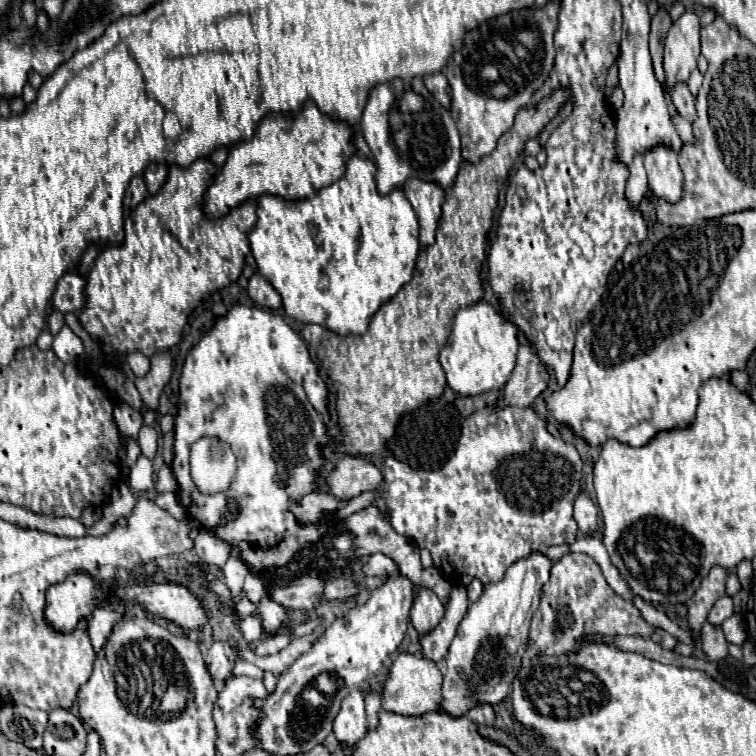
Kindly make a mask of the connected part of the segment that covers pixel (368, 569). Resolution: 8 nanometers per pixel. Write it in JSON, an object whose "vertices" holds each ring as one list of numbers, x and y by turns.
{"vertices":[[373,554,367,558,363,570,367,576,389,576,397,572,397,564,385,554]]}

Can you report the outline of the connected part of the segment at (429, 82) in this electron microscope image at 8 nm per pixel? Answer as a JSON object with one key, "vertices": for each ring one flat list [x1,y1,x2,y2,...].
{"vertices":[[443,72,427,76,425,78,425,86,435,96,435,100,439,100,439,104,443,104,443,108,451,106,451,88,449,88,447,76]]}

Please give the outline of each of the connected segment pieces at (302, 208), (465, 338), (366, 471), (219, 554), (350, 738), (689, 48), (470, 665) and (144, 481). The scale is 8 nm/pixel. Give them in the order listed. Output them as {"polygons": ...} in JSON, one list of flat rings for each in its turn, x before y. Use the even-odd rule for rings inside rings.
{"polygons":[[[351,156,341,180,321,188,313,198,286,201,263,194,257,198,257,224,249,230,257,270,281,294,285,314,303,324,319,324,339,336,365,332,371,316,413,276,419,254,419,222,401,188,381,196,375,188,375,164]],[[481,300,473,306,461,308,455,314,449,342,439,354,441,366,449,378,449,386,461,396,475,396,503,388,515,368,515,354,519,348,517,336,519,328,515,322,489,302]],[[345,456,327,476,329,492,337,498,351,500,365,490,375,490,383,482,381,470,363,456]],[[201,530,199,536,195,538,195,552,209,566,221,568,229,558,229,550,231,550,231,546,227,542,219,540,217,536,213,536,207,530]],[[351,692,343,698,341,710,333,722,333,732,343,744,357,744,367,734,367,718,365,718,365,702,361,692]],[[685,12,673,22,665,46,663,46,663,68,665,68,665,92,671,94,673,86,687,82,691,72,697,68,699,58,699,18,695,12]],[[531,552,527,558,513,562,503,580,483,586,483,594,469,606,449,646,441,710,451,712,453,716,463,716,475,702,495,704,509,694,509,680,515,680,521,666,521,656,527,648,531,616,533,610,539,608,541,588,549,580,551,566,553,562,547,556,541,552],[527,574,535,580,531,604,523,602,523,580]],[[139,456,135,468,131,468,129,472,129,486,137,492,153,488,153,464,149,458]]]}

